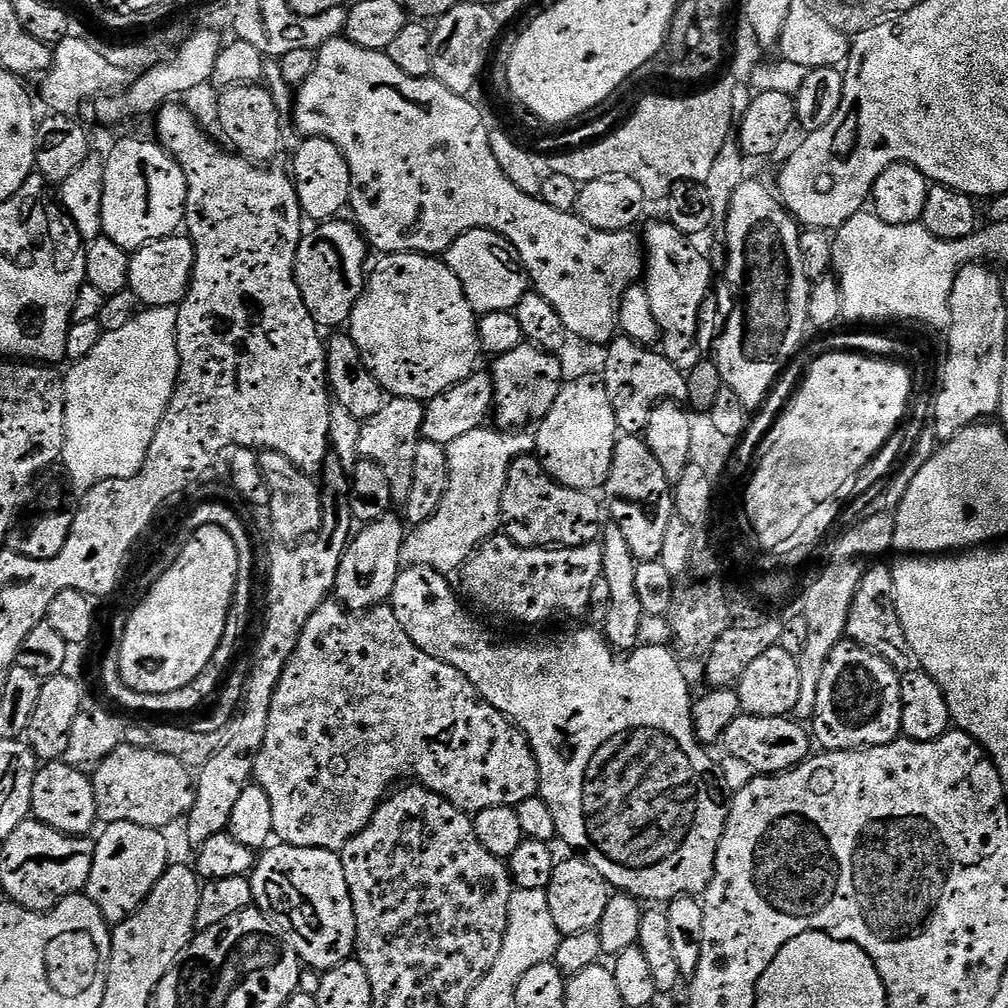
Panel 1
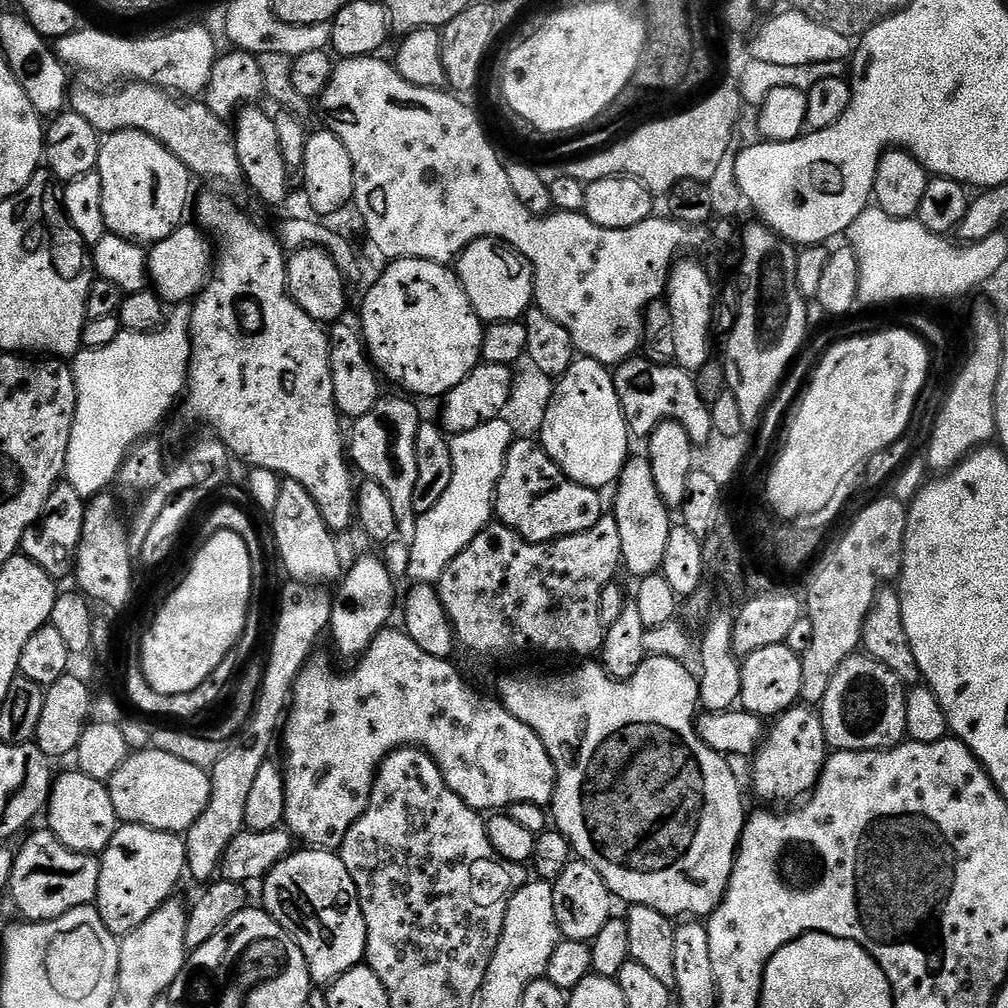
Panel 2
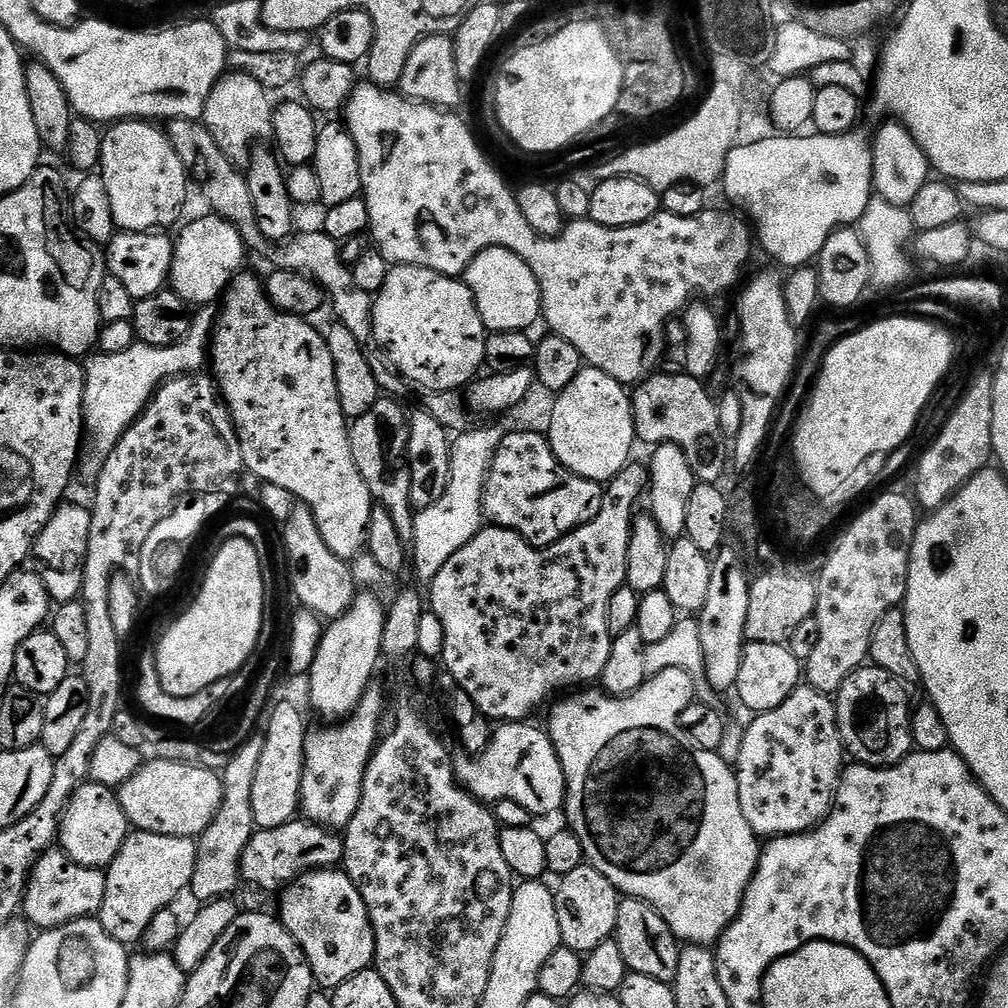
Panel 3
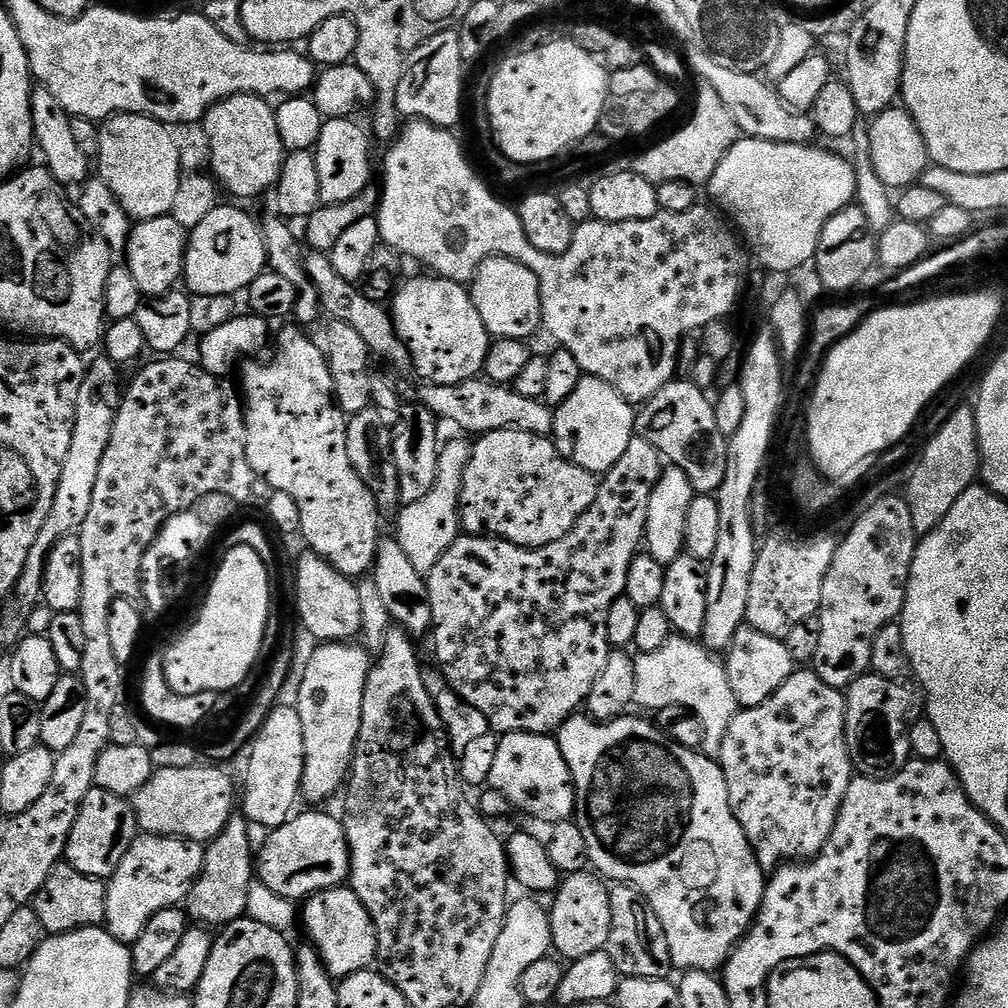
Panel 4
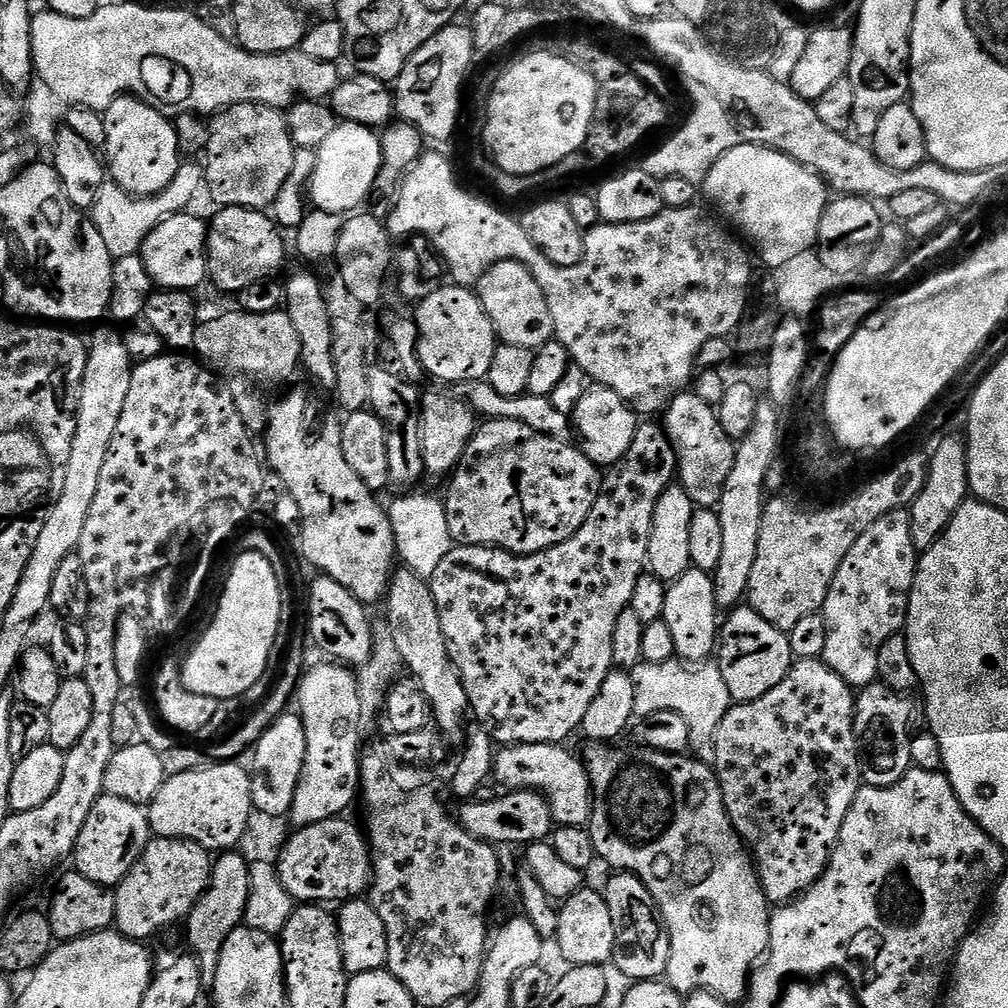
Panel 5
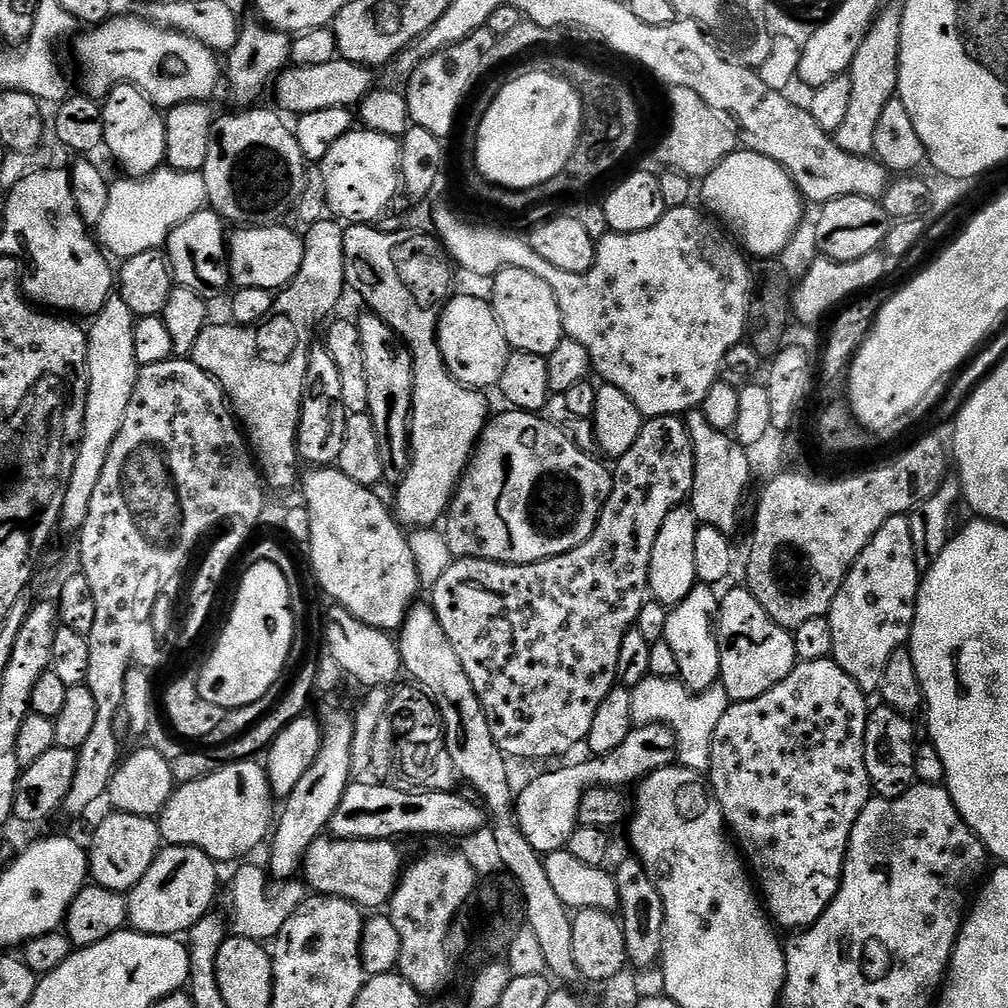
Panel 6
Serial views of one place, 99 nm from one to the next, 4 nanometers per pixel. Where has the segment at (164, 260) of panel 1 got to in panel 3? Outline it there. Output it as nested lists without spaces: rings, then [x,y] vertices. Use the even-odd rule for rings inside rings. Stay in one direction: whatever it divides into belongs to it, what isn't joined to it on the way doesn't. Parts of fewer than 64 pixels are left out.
[[[219,214],[207,215],[190,221],[180,233],[175,233],[172,258],[168,262],[171,291],[177,292],[188,306],[219,301],[232,277],[245,267],[246,249],[239,228]]]

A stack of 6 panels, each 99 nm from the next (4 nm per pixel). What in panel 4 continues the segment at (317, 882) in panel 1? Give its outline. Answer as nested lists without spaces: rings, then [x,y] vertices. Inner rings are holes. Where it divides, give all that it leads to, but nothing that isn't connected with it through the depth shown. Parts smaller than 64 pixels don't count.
[[[350,886],[331,888],[308,897],[302,904],[302,928],[316,941],[328,975],[343,978],[355,972],[367,972],[376,964],[378,938],[376,927],[356,891]]]

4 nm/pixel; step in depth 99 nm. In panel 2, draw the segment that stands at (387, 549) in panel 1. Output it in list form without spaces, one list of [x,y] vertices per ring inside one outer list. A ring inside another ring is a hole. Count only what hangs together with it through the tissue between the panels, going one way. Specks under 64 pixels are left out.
[[[367,554],[356,560],[352,568],[343,573],[340,589],[334,592],[330,637],[344,656],[358,658],[367,650],[370,642],[383,628],[389,627],[392,607],[396,604],[396,588],[388,568],[375,554]]]

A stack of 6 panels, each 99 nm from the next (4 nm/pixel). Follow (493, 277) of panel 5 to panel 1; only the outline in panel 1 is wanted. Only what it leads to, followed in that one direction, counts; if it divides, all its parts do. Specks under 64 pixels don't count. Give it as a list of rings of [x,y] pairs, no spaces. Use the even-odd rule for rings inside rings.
[[[475,228],[462,238],[458,238],[443,253],[442,259],[448,268],[462,282],[466,298],[477,314],[497,312],[498,310],[513,311],[516,304],[530,290],[528,273],[520,260],[518,250],[502,234],[489,228]]]

